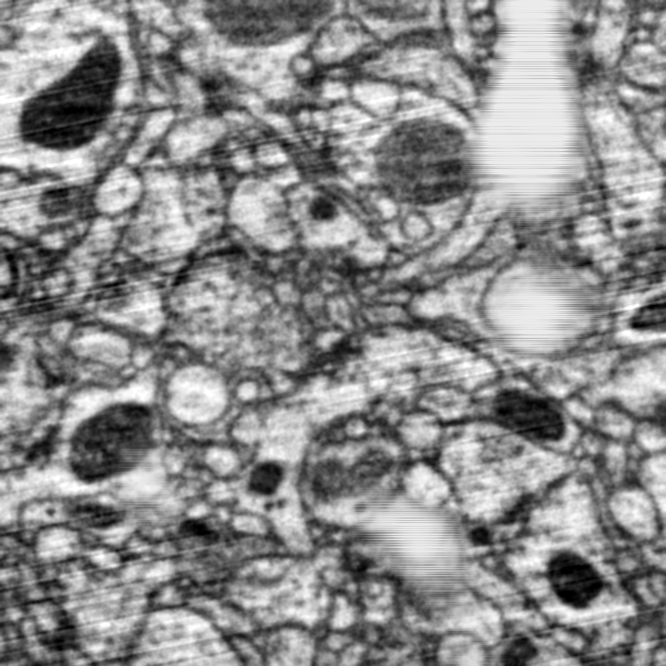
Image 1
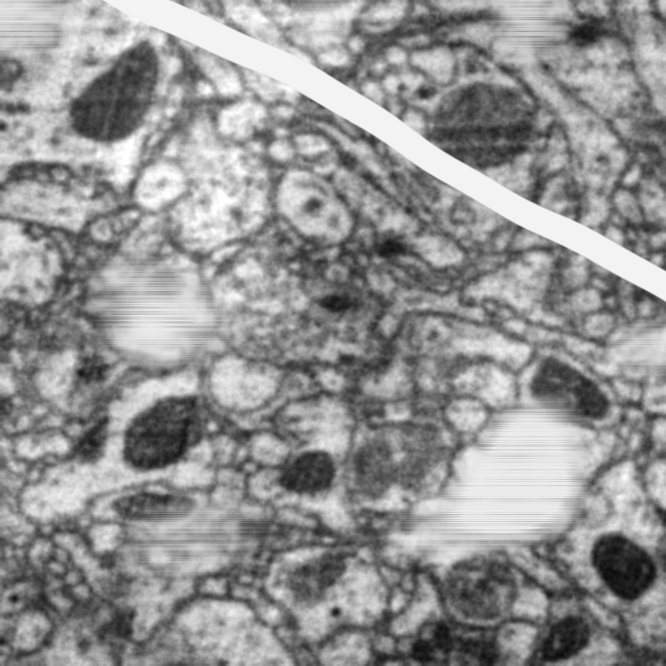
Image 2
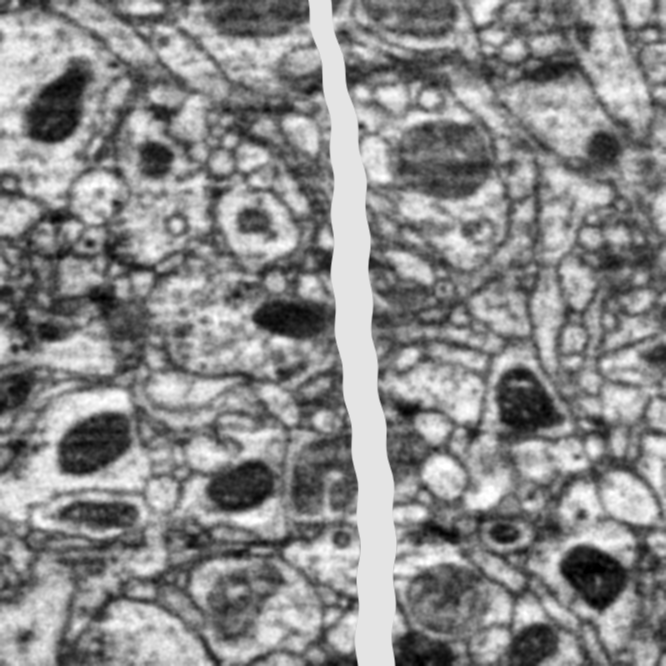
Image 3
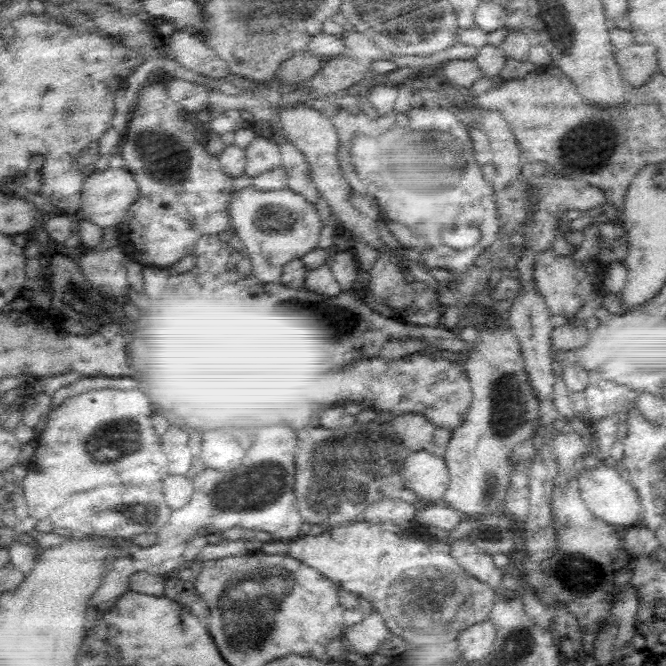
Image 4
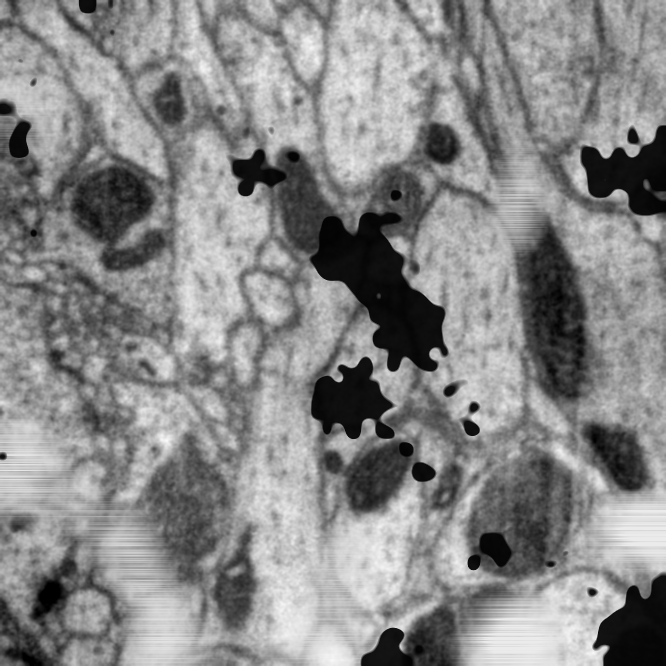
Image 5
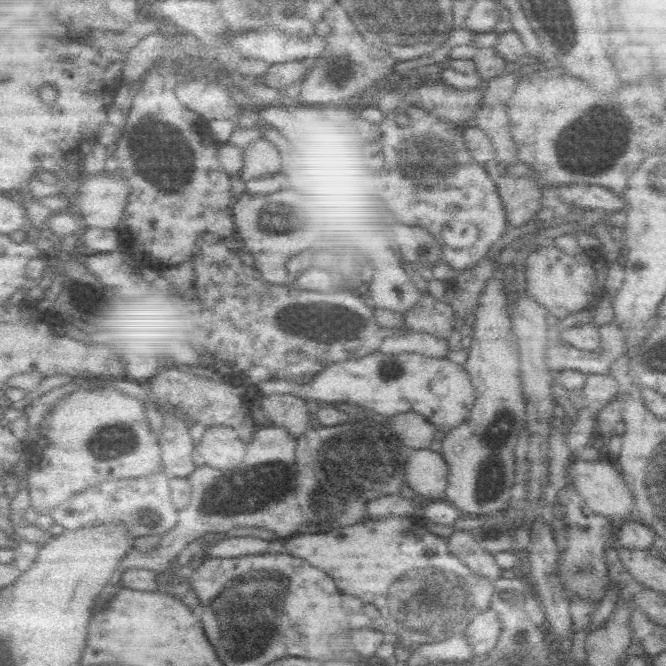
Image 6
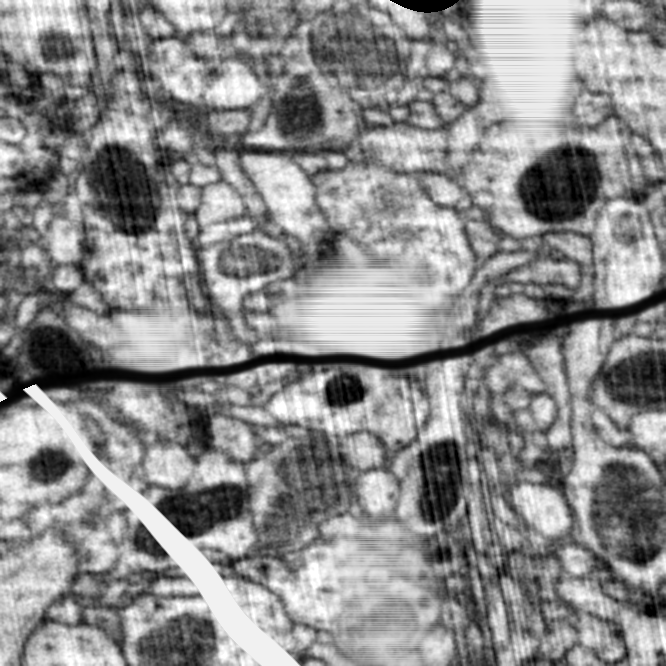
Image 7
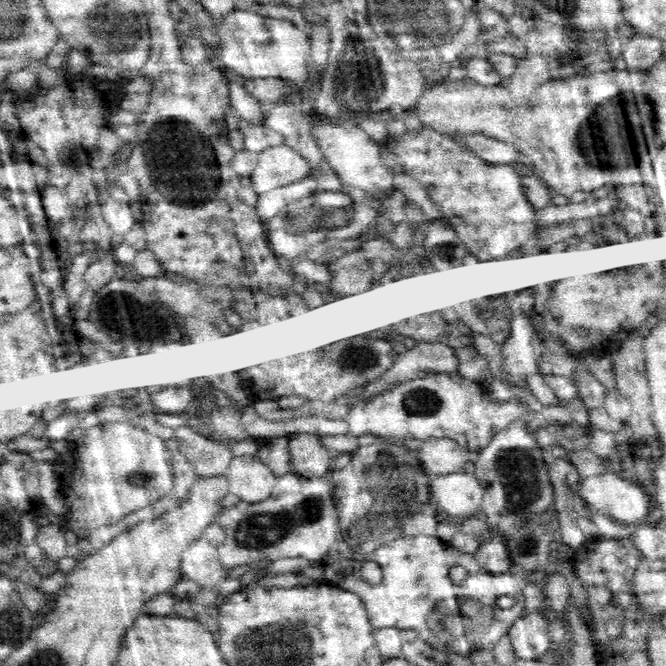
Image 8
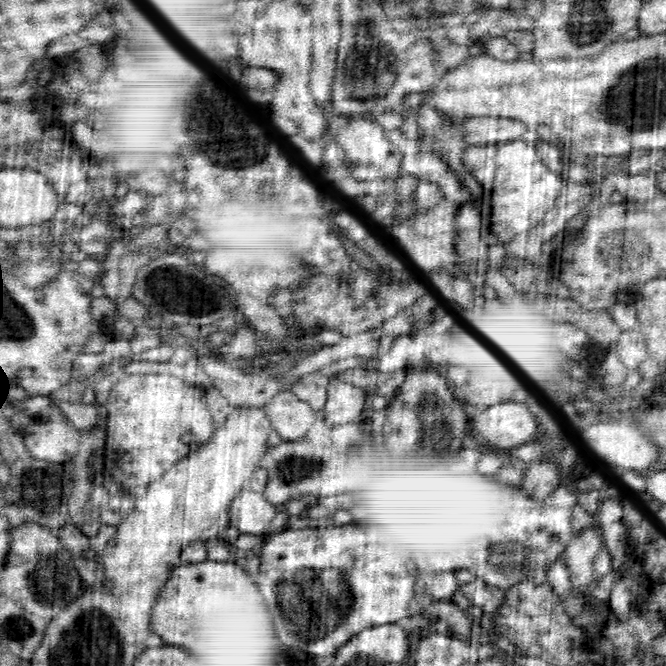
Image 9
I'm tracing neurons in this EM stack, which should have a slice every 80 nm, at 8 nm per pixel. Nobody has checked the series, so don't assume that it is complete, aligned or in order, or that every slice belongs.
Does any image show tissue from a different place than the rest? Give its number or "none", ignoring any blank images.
5

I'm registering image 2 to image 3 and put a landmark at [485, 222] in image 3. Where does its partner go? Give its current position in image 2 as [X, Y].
[523, 188]

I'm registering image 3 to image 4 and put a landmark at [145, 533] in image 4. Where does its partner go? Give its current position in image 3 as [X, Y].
[129, 534]

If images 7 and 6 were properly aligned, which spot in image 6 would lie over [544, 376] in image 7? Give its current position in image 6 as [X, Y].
[594, 354]

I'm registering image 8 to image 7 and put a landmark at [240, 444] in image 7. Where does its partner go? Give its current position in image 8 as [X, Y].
[320, 455]

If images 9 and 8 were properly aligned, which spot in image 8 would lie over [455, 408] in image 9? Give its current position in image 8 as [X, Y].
[413, 473]

